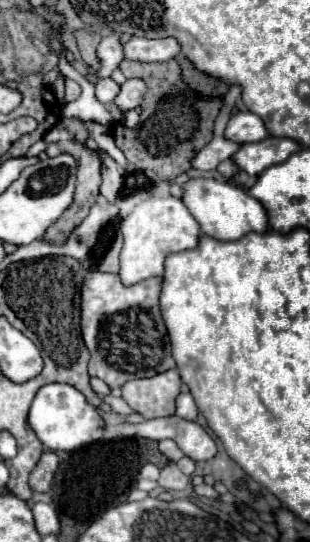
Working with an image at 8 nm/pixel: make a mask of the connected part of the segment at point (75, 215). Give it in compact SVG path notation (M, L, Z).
M62 139L58 143L50 145L50 151L46 149L46 153L50 153L50 157L68 153L76 159L78 163L78 173L76 173L76 191L74 191L74 201L72 205L64 211L62 217L72 217L72 225L70 221L58 221L58 241L66 241L66 237L70 235L70 229L78 227L82 223L82 219L88 215L90 207L96 201L96 195L100 193L100 157L96 151L88 151L84 145L72 141L72 139Z

